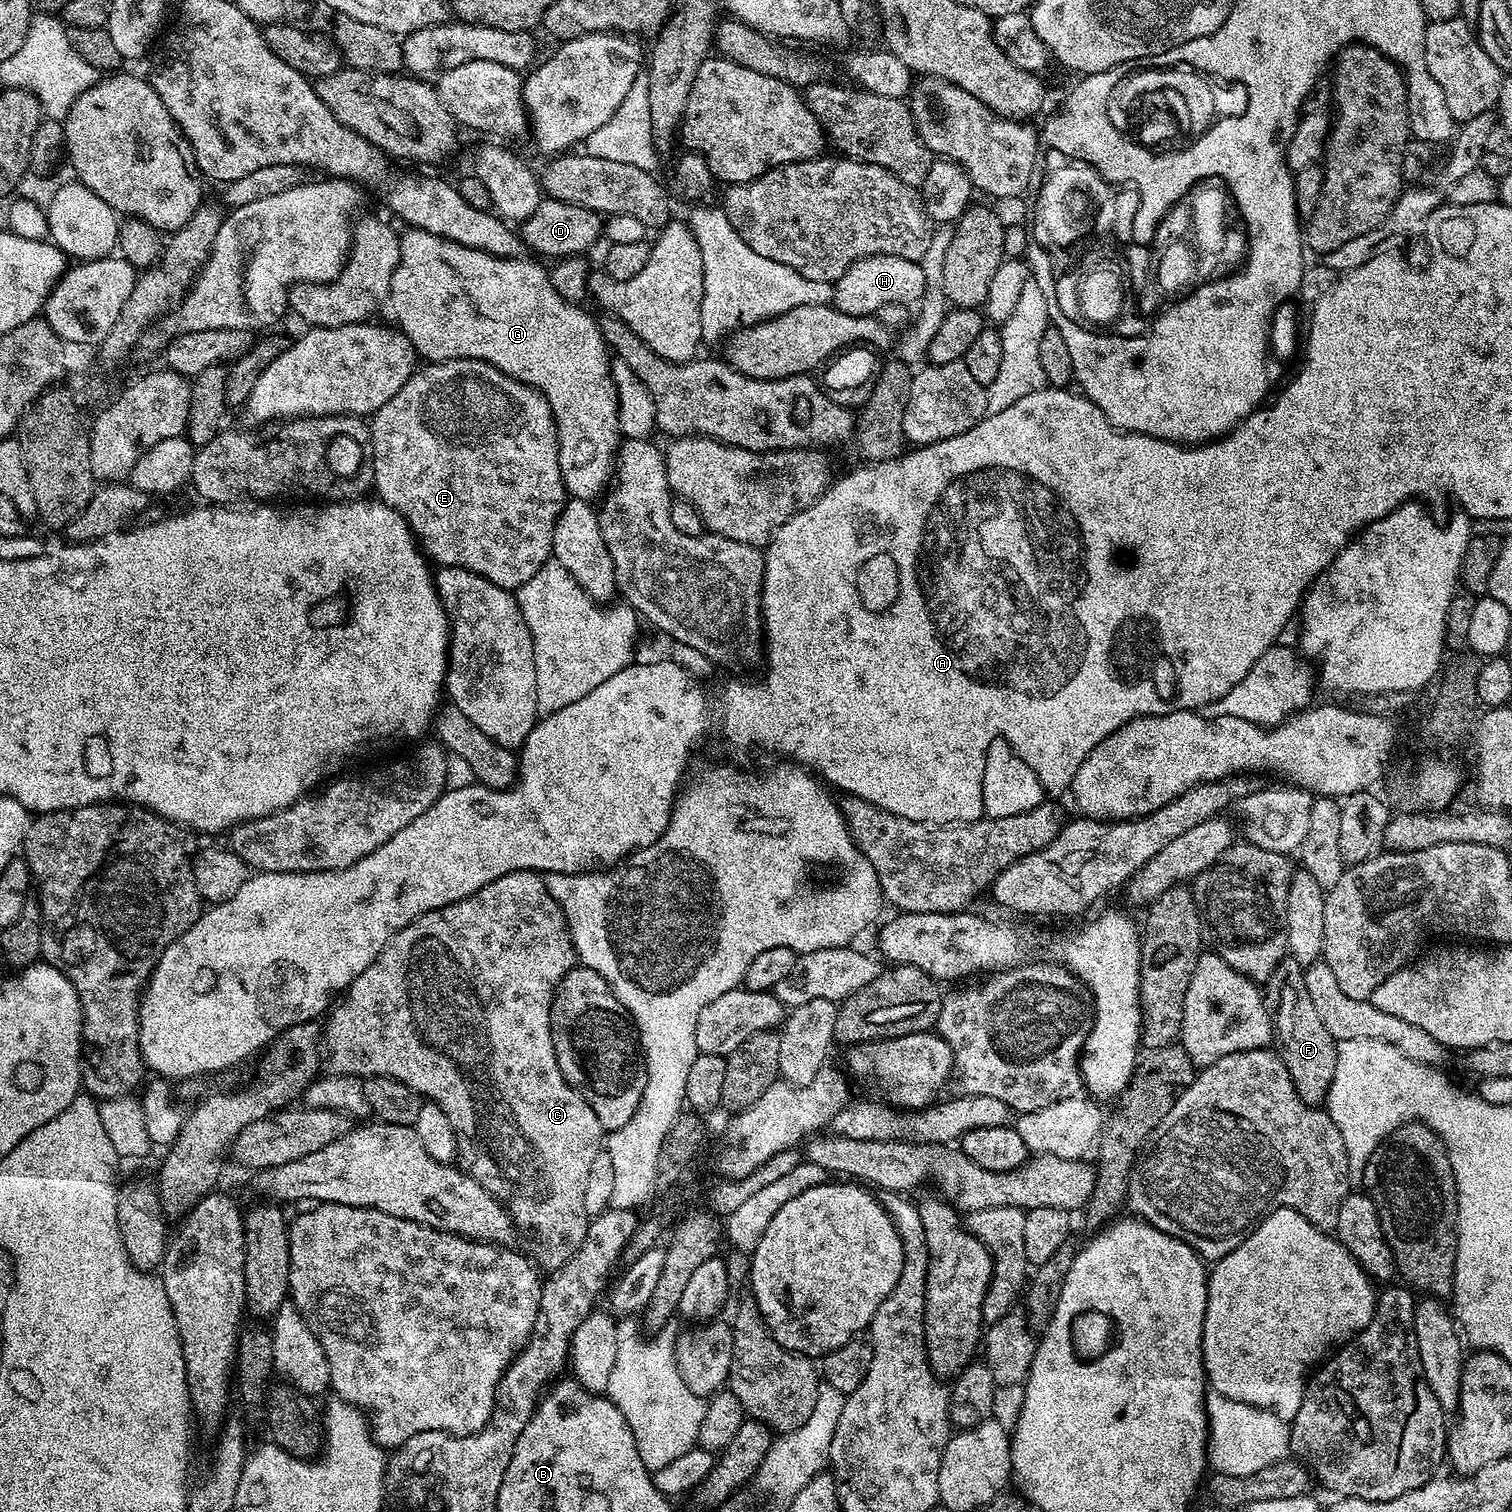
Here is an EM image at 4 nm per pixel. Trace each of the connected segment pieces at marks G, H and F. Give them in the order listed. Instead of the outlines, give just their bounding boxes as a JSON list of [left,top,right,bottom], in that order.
[[387,227,622,501],[832,255,927,316],[1266,958,1337,1106]]

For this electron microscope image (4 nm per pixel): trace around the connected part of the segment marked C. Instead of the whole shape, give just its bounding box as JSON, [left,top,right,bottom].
[322,872,606,1270]

